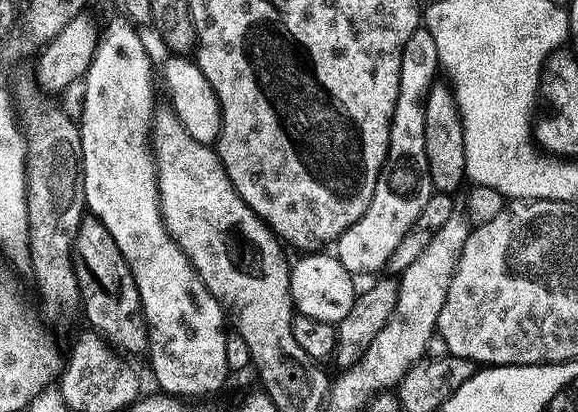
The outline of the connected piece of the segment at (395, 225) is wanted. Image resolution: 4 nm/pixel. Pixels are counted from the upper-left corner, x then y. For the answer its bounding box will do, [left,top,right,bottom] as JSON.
[336,33,439,276]

